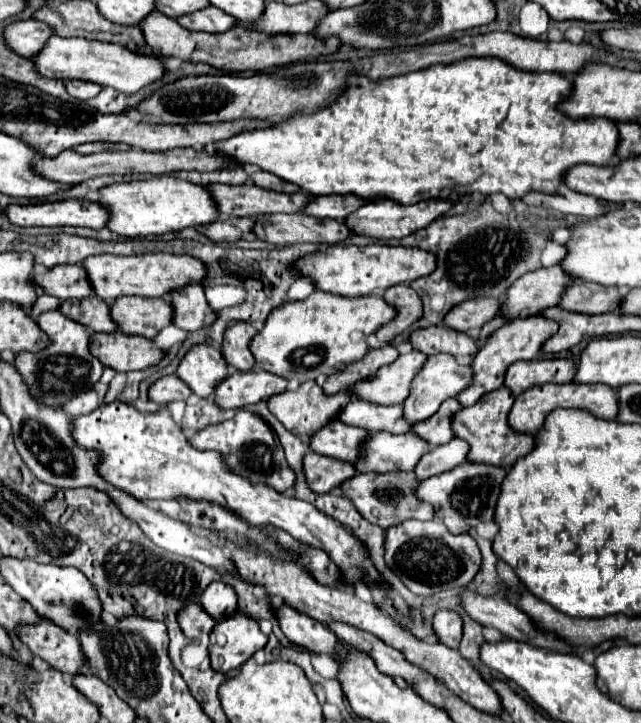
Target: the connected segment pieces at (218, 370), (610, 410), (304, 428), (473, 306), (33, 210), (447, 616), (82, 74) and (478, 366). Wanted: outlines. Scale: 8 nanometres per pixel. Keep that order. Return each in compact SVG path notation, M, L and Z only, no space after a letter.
M193 344L177 366L177 378L181 378L201 398L211 396L225 376L227 364L223 356L207 344Z
M575 382L571 384L541 384L541 386L533 386L529 390L525 390L523 394L519 394L513 402L513 408L509 412L509 426L515 432L521 434L535 434L539 430L539 426L543 424L545 416L555 410L555 408L577 408L577 410L587 410L597 418L605 418L605 420L613 420L617 416L617 398L615 398L615 390L611 390L609 386L603 384L595 384L595 386L579 386Z
M315 380L311 382L303 382L297 390L285 390L283 394L275 394L275 398L267 400L267 408L271 410L271 414L277 416L277 420L295 436L299 438L309 438L315 430L319 430L321 426L325 426L331 418L335 418L351 400L351 396L347 392L339 392L339 394L323 394L323 388L317 386Z
M471 298L467 302L453 306L443 316L443 324L449 328L455 328L459 332L479 330L487 320L491 320L499 314L499 304L501 302L495 298Z
M59 200L43 204L11 204L3 210L15 226L83 226L101 230L107 224L107 210L89 200Z
M439 610L433 616L433 632L439 642L449 648L459 648L461 642L461 616L453 610Z
M53 36L45 44L45 48L33 58L37 70L43 76L49 78L61 78L61 80L87 80L95 82L99 86L111 86L123 94L135 94L137 90L143 90L145 86L161 80L167 70L159 56L143 54L139 50L125 48L121 44L101 42L101 40L87 40L87 38L59 38Z
M531 316L531 318L517 318L513 320L511 324L505 324L501 328L497 328L489 338L487 342L479 348L479 352L473 356L473 364L471 364L471 370L473 370L473 380L471 380L471 386L467 386L467 390L459 392L457 394L457 400L461 406L473 406L483 394L491 392L491 390L497 390L501 384L503 384L503 374L507 370L507 366L511 362L517 362L517 360L531 360L533 356L537 356L537 352L541 350L543 342L557 332L557 324L553 320L545 320L543 316Z

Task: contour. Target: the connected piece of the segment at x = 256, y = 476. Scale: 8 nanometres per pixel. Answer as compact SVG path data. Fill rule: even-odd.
M239 410L231 420L225 420L221 424L211 424L211 426L195 432L187 440L197 450L219 452L227 470L235 470L235 474L243 474L243 478L247 478L249 482L263 482L279 492L293 488L295 474L285 460L281 444L275 440L275 434L269 428L269 424L253 412Z

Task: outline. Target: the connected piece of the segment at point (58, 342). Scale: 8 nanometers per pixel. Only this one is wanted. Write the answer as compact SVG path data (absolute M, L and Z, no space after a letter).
M59 310L39 314L37 324L49 336L51 344L41 352L15 354L13 364L19 370L23 382L27 384L31 396L37 402L43 402L45 406L59 406L61 408L77 394L87 392L95 386L95 382L103 374L103 364L95 356L91 356L91 352L89 352L87 330L81 324L63 316Z

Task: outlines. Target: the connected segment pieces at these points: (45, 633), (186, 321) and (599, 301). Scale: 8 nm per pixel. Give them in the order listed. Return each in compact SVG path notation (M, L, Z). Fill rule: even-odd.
M51 622L23 626L19 628L19 638L35 656L43 658L51 668L63 674L77 676L87 666L79 640Z
M201 284L183 286L171 294L173 324L185 332L193 332L209 326L215 320L215 312L205 300L205 288Z
M571 282L567 290L563 290L563 298L559 300L561 310L575 310L585 314L601 314L609 310L617 310L621 302L621 294L617 288L607 288L593 282Z

